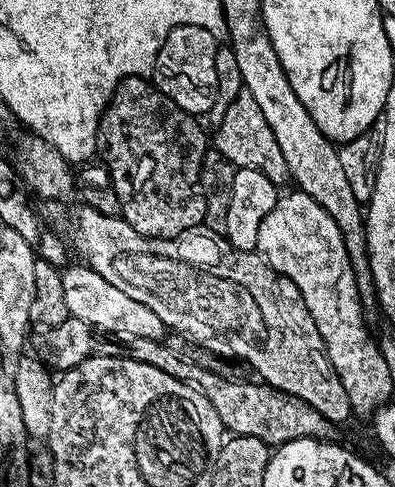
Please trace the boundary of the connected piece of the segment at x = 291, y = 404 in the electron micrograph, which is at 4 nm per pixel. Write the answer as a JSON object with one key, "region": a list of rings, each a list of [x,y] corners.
{"region":[[[138,339],[135,346],[137,346],[136,359],[147,365],[155,365],[159,369],[171,373],[171,377],[182,379],[184,383],[192,383],[197,390],[202,391],[211,401],[215,413],[219,413],[226,432],[233,435],[259,437],[264,443],[270,445],[280,445],[296,439],[333,441],[338,438],[338,428],[329,419],[325,419],[323,413],[319,413],[301,399],[295,399],[280,391],[275,391],[272,387],[262,385],[260,382],[257,384],[253,383],[254,381],[225,379],[223,376],[217,376],[215,373],[193,364],[189,357],[177,355],[163,345],[162,340],[159,339]]]}

